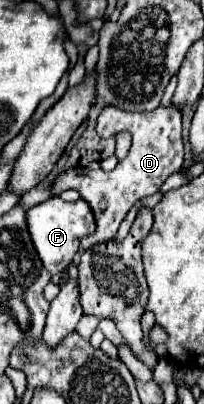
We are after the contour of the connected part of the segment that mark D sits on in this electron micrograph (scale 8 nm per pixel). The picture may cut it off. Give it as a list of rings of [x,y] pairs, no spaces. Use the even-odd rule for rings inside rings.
[[[104,106],[102,112],[98,114],[98,120],[96,120],[96,132],[98,134],[106,134],[106,136],[114,136],[118,132],[130,132],[132,134],[132,148],[128,152],[128,156],[124,160],[118,162],[118,166],[112,170],[112,172],[104,172],[104,170],[84,170],[84,168],[70,168],[66,170],[64,174],[60,174],[52,186],[52,196],[58,196],[62,190],[68,190],[68,188],[74,188],[80,192],[80,196],[90,204],[90,208],[94,210],[94,216],[96,216],[96,232],[82,238],[82,248],[90,248],[94,244],[100,244],[100,242],[110,242],[114,240],[116,236],[116,230],[120,226],[120,222],[124,220],[126,212],[132,208],[132,204],[140,198],[146,198],[146,196],[152,196],[160,190],[160,186],[164,184],[164,180],[172,174],[172,172],[178,172],[184,164],[184,142],[182,142],[182,114],[178,108],[174,106],[160,106],[152,112],[130,112],[130,110],[118,110],[118,106]],[[106,200],[106,210],[100,208],[100,202]]]

